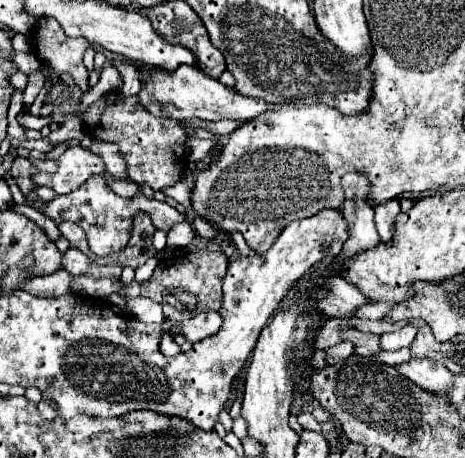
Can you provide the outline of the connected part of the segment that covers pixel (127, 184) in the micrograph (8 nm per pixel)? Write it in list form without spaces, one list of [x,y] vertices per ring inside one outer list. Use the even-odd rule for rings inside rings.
[[[107,171],[102,174],[107,182],[107,184],[113,188],[115,194],[119,196],[127,196],[127,198],[133,198],[133,196],[139,196],[141,188],[137,184],[133,184],[131,180],[117,180],[113,178]]]

